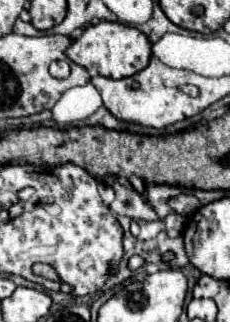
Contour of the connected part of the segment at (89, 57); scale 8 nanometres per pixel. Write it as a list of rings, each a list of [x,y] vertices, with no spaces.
[[[100,20],[94,26],[92,24],[86,26],[82,36],[72,40],[72,44],[66,50],[66,56],[72,62],[76,62],[78,66],[82,66],[86,70],[92,70],[92,66],[94,66],[98,74],[116,78],[116,80],[132,76],[132,74],[140,72],[142,68],[146,68],[150,54],[152,54],[150,42],[138,28],[122,24],[122,22],[106,22],[106,20]]]

